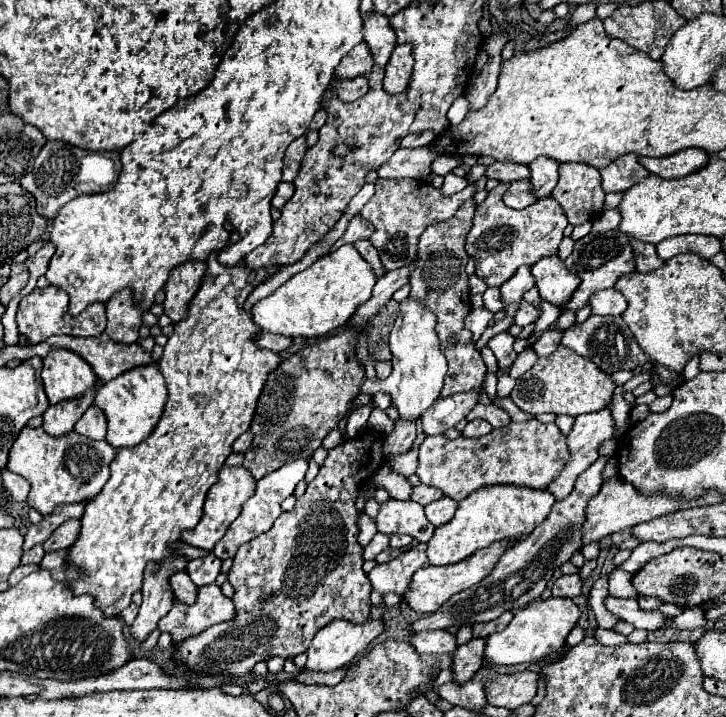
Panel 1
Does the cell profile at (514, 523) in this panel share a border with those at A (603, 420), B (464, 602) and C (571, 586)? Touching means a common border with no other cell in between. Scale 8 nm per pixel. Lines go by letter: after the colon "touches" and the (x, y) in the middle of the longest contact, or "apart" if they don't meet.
A: touches (550, 493)
B: touches (536, 527)
C: apart

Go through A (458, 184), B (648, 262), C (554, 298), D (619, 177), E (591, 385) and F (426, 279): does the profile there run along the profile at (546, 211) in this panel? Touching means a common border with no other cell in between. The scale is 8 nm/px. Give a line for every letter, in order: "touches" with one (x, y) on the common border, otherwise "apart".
A: apart
B: apart
C: touches (543, 257)
D: apart
E: apart
F: touches (467, 233)

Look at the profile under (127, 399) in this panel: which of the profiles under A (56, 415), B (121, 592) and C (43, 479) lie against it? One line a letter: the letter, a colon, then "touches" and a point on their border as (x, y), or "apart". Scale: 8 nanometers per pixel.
A: touches (96, 393)
B: touches (161, 412)
C: touches (110, 444)

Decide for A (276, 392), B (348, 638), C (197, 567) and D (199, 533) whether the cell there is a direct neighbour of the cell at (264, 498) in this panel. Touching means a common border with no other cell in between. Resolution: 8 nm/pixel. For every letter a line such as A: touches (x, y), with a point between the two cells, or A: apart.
A: touches (283, 465)
B: apart
C: touches (217, 556)
D: touches (236, 517)

